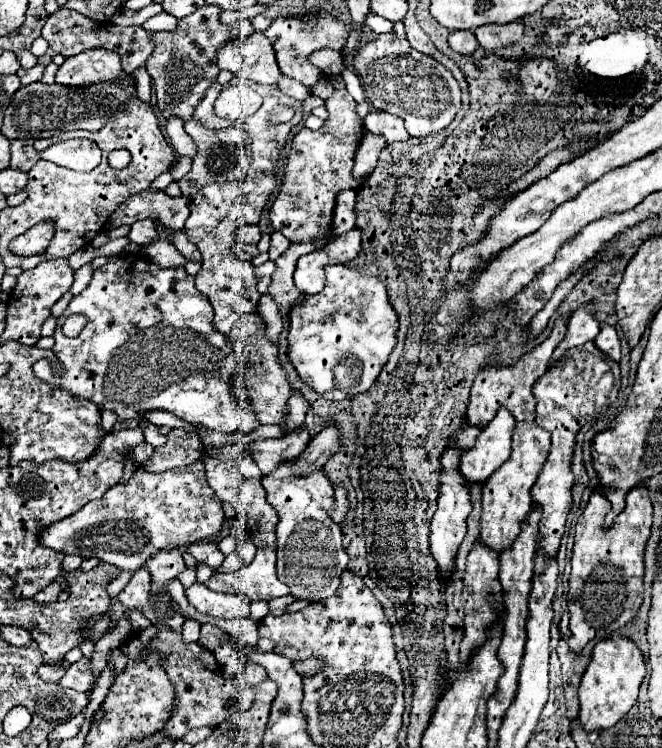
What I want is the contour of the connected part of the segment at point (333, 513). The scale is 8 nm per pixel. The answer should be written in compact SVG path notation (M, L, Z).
M334 484L334 506L330 510L330 518L336 524L346 526L346 522L348 522L348 508L350 508L350 502L348 502L348 496L346 496L346 488L342 484Z

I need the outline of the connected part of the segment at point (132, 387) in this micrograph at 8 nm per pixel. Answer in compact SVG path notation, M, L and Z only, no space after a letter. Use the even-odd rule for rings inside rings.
M120 254L112 256L108 264L104 264L104 266L98 268L98 270L94 270L94 276L92 276L90 284L86 286L86 290L80 292L78 296L74 296L72 302L68 304L68 308L64 310L64 314L58 318L58 326L56 326L56 332L54 332L56 344L54 344L52 352L54 352L54 354L60 358L60 362L64 364L66 374L54 378L54 376L50 376L50 372L36 372L36 376L38 376L40 380L44 380L46 384L52 384L52 386L56 386L56 388L68 390L72 396L78 396L78 398L84 398L84 400L94 402L100 410L112 410L120 420L134 420L134 418L144 416L144 414L150 412L150 410L164 410L164 412L170 412L170 414L174 414L174 416L178 416L178 418L190 422L190 424L198 424L198 426L204 426L204 428L216 430L216 432L226 432L226 434L240 432L240 434L246 434L246 432L256 430L256 428L260 426L260 422L258 422L258 418L256 418L254 406L252 406L250 402L242 402L242 400L234 394L234 390L232 390L232 386L234 386L234 376L236 376L236 372L238 372L238 368L240 368L240 366L238 366L238 360L234 358L232 342L230 342L228 336L220 334L220 332L214 328L214 324L212 324L212 304L208 302L208 298L206 298L204 294L200 294L200 292L196 290L194 278L196 278L196 276L186 274L186 270L184 270L182 266L178 266L178 268L160 268L158 264L150 262L146 256L134 256L134 254L130 254L130 256L120 256ZM74 314L84 314L88 322L86 322L84 330L82 330L76 338L68 338L68 336L64 336L64 332L62 332L62 324L66 322L66 318L70 318L70 316L74 316Z

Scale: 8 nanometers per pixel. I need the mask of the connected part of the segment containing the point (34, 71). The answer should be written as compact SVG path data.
M36 64L36 66L34 66L34 68L30 68L30 70L26 70L26 68L20 68L16 74L18 74L18 78L20 78L22 86L26 86L26 84L32 84L32 82L38 82L38 80L42 80L42 76L44 76L44 70L46 70L46 66L42 66L42 64Z

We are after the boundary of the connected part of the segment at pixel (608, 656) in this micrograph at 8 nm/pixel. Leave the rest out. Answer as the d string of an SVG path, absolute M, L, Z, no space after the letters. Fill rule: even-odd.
M614 636L596 642L590 664L582 676L582 684L578 690L578 698L580 698L578 716L584 728L588 732L612 728L634 706L644 674L646 674L644 656L636 646L636 642L632 642L626 636Z

